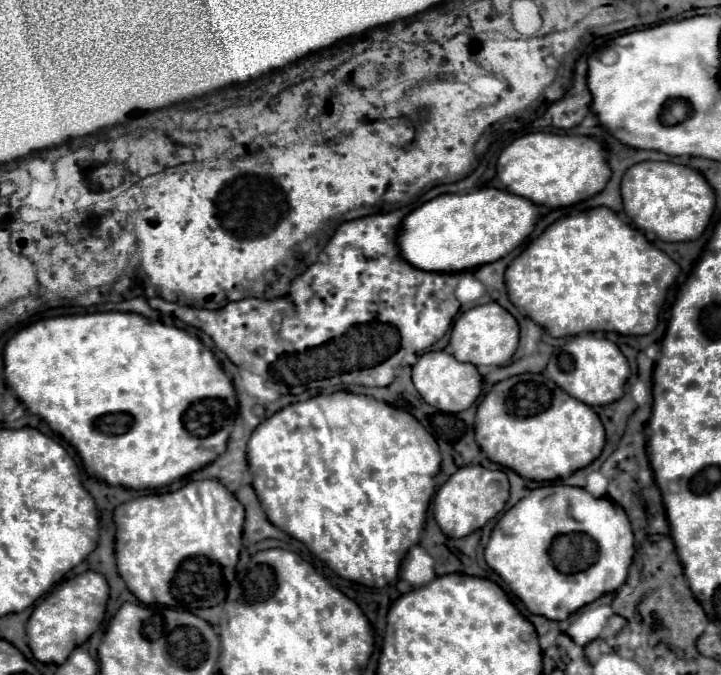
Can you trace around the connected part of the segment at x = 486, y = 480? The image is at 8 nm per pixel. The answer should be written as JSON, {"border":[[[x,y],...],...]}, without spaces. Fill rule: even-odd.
{"border":[[[482,465],[460,467],[436,493],[434,497],[434,517],[444,535],[466,537],[476,529],[484,527],[494,519],[508,501],[508,477],[500,469],[486,469]]]}

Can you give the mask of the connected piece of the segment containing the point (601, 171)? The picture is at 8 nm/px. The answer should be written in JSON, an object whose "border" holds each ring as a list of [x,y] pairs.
{"border":[[[528,133],[510,143],[496,163],[496,177],[510,193],[546,207],[570,207],[586,201],[606,187],[610,175],[602,143],[586,135]]]}

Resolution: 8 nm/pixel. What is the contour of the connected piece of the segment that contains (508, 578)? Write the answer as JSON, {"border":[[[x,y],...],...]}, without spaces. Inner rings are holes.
{"border":[[[544,485],[544,487],[536,487],[528,497],[520,499],[520,503],[516,503],[512,509],[508,509],[508,511],[498,519],[498,523],[496,523],[494,529],[492,529],[490,541],[488,541],[488,545],[486,545],[486,553],[484,553],[488,567],[494,569],[494,571],[508,583],[510,591],[522,599],[522,603],[526,605],[526,609],[528,609],[530,613],[536,613],[536,615],[542,615],[542,617],[554,619],[554,621],[564,621],[564,619],[566,619],[570,613],[574,613],[576,609],[580,609],[580,607],[584,607],[584,605],[596,601],[596,599],[602,597],[604,593],[616,591],[616,589],[626,581],[628,567],[630,567],[630,563],[632,563],[632,555],[634,555],[634,535],[632,535],[630,519],[628,519],[628,515],[624,513],[624,509],[622,509],[618,503],[610,501],[608,497],[592,497],[586,489],[582,489],[582,487],[568,487],[568,485]],[[572,531],[582,531],[582,533],[588,533],[590,537],[596,537],[596,543],[598,543],[598,545],[596,545],[588,535],[572,533]],[[550,543],[552,543],[552,563],[554,563],[554,565],[550,563],[550,557],[548,557],[548,545],[550,545]]]}

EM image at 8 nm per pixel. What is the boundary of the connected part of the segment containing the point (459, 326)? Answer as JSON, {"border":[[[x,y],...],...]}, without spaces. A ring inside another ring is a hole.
{"border":[[[486,303],[464,311],[452,327],[450,335],[450,353],[464,363],[472,365],[506,365],[518,347],[518,321],[498,303]]]}

